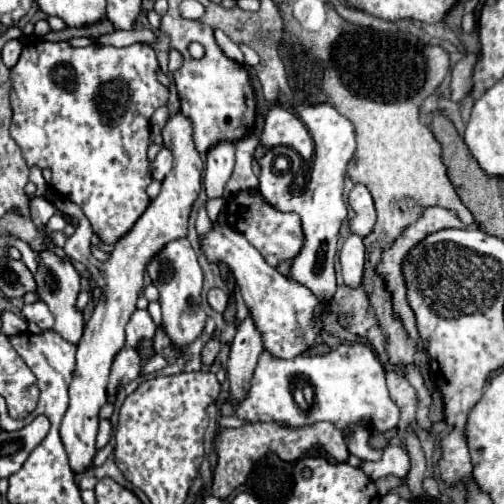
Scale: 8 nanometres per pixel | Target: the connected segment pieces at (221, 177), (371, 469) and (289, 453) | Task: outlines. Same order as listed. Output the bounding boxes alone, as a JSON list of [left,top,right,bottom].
[[205,143,235,199],[361,445,409,479],[211,423,347,499]]

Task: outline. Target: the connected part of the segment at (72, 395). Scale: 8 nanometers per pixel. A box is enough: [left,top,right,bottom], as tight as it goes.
[55,111,203,473]

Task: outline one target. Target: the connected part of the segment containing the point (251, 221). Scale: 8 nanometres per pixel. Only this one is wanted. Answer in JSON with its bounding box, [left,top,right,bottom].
[233,189,305,267]

